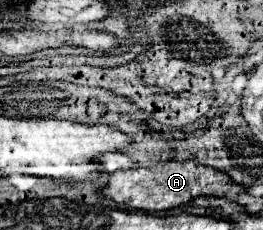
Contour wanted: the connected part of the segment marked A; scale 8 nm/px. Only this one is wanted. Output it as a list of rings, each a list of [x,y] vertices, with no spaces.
[[[172,160],[172,162],[161,162],[160,166],[152,170],[140,168],[140,170],[112,172],[108,186],[102,190],[102,196],[118,202],[124,208],[160,212],[190,204],[198,196],[226,196],[228,188],[232,188],[232,180],[228,184],[228,176],[224,172],[214,170],[212,166],[196,164],[194,160],[186,162]]]

